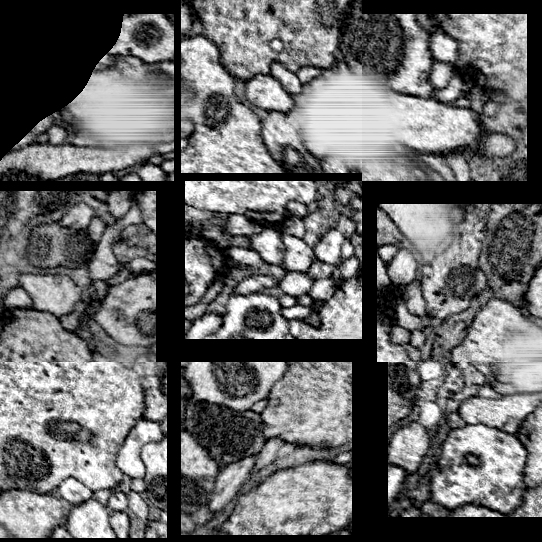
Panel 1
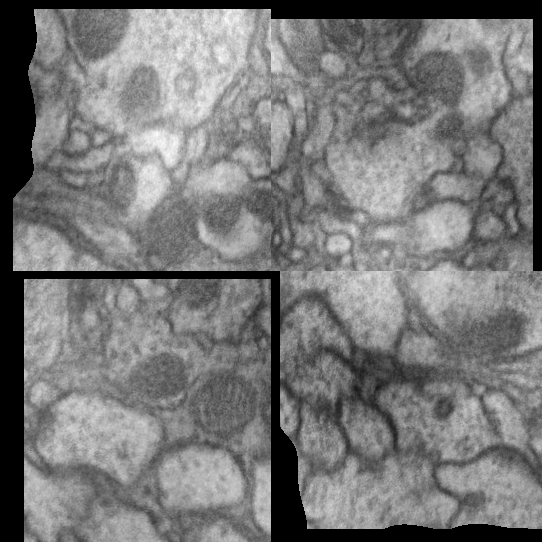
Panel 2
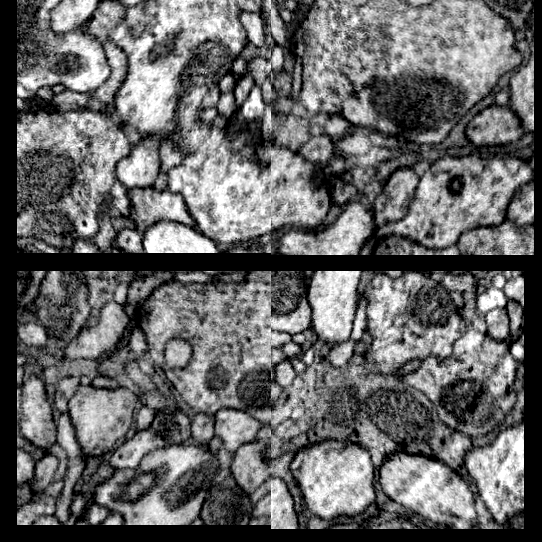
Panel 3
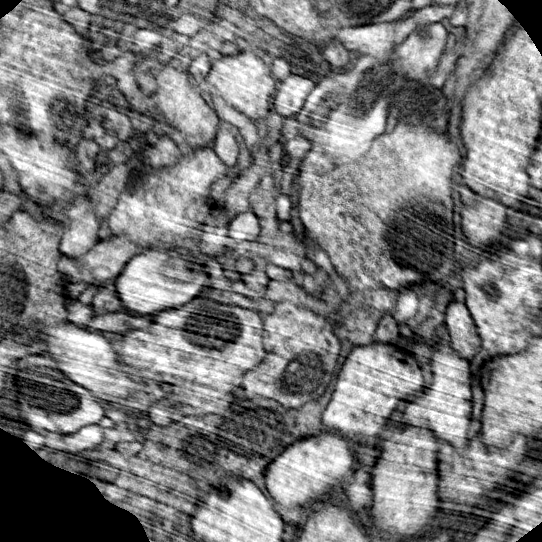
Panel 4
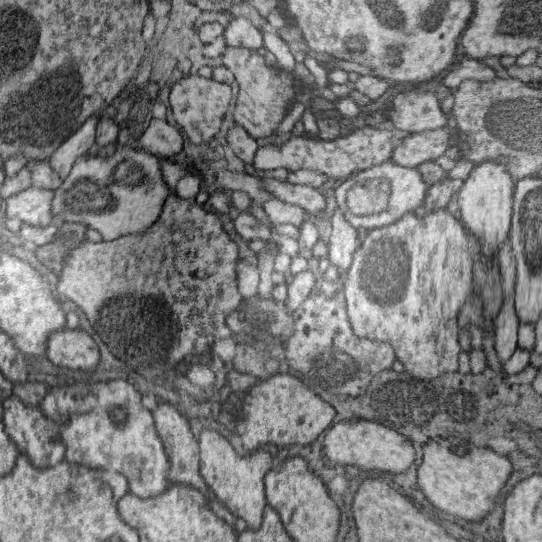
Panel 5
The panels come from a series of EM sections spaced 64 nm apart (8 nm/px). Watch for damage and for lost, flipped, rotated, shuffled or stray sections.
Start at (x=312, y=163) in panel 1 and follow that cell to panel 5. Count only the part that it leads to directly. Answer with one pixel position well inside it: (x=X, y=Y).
(x=425, y=146)

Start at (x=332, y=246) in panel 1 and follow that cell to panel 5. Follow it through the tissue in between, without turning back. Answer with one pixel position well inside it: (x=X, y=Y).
(x=280, y=212)

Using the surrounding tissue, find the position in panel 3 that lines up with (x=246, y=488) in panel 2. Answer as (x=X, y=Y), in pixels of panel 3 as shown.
(x=375, y=480)

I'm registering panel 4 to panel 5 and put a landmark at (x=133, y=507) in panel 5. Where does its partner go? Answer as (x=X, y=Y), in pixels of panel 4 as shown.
(x=537, y=348)

